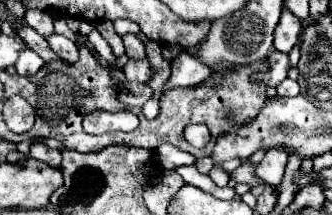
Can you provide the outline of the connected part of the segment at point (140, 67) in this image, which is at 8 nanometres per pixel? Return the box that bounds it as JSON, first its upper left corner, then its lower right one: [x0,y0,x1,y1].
[123,59,149,83]

